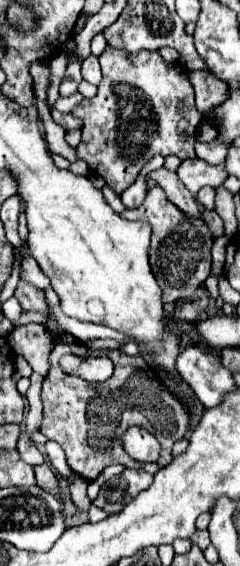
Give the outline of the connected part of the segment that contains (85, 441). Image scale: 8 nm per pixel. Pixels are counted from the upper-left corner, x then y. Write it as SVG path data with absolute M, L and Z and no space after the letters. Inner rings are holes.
M57 341L49 361L51 361L51 369L45 375L43 391L41 391L43 423L39 431L49 441L57 441L63 447L67 455L67 465L71 467L73 473L85 477L87 481L93 481L105 467L115 463L133 469L143 469L147 473L157 473L159 469L171 463L173 459L171 447L175 441L185 437L189 429L189 413L183 407L183 403L157 381L153 369L143 361L143 357L125 355L121 351L93 351L79 341L71 345ZM65 353L73 353L77 357L107 355L115 363L115 373L103 383L81 381L61 371L59 359ZM133 425L147 429L161 443L161 457L157 463L139 463L123 451L121 435Z

